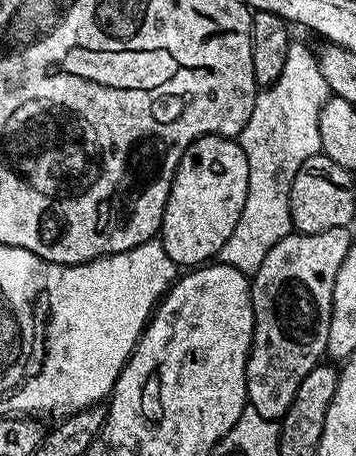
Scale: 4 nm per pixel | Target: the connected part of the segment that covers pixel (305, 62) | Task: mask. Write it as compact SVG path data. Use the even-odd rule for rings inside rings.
M290 43L283 74L279 74L274 84L258 91L255 110L251 110L251 118L239 137L249 167L247 202L243 202L243 214L239 214L235 230L231 230L231 238L221 247L220 263L252 274L263 258L271 254L271 246L294 231L289 209L291 182L295 182L299 166L321 152L319 114L330 95L323 73L319 71L316 51L305 44Z

